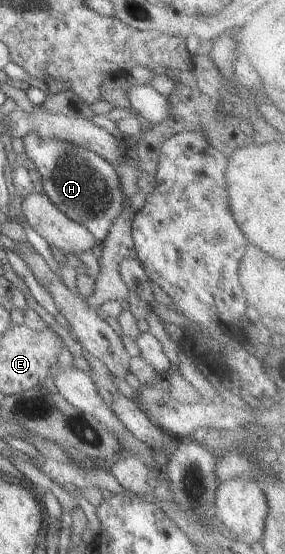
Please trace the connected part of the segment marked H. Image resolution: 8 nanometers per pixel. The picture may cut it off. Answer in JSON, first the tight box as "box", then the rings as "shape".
{"box":[21,133,123,244],"shape":[[[36,133],[21,137],[24,155],[42,179],[42,193],[62,214],[84,226],[100,244],[112,221],[120,214],[123,196],[113,164],[68,140],[42,138]]]}

